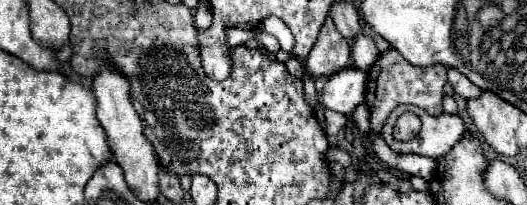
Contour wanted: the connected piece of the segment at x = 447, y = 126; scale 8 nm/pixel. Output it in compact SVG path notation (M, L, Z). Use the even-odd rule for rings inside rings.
M398 106L384 130L382 130L382 138L386 140L386 144L394 150L394 152L412 152L412 154L420 154L420 156L430 156L434 160L442 158L446 152L450 152L466 134L466 124L464 120L458 116L458 114L440 114L440 116L430 116L426 114L422 108L418 106ZM404 112L414 112L420 116L422 120L422 128L420 128L420 134L408 142L402 142L402 140L396 140L392 136L392 128L398 120L400 114Z

